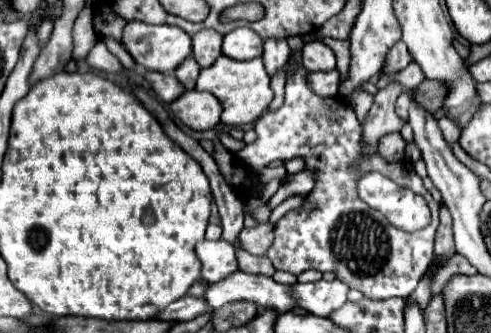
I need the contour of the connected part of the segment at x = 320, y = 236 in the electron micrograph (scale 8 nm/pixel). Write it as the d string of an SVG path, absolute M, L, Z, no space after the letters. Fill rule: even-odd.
M300 67L286 81L284 105L278 111L264 113L256 121L254 129L258 139L236 154L239 161L252 170L263 168L272 161L302 157L308 169L318 171L316 187L306 197L306 205L286 213L276 223L276 239L268 251L268 259L276 269L294 275L300 275L306 269L318 269L322 273L332 271L350 289L362 291L368 299L406 299L434 261L434 235L440 223L440 203L426 191L410 161L388 163L380 159L378 153L364 159L360 153L362 127L354 109L336 97L322 99L312 93L306 75L308 71ZM352 165L358 165L358 169L350 169ZM372 171L422 195L432 211L432 223L418 233L404 233L392 227L382 213L370 209L358 197L356 183L358 173L366 175Z

